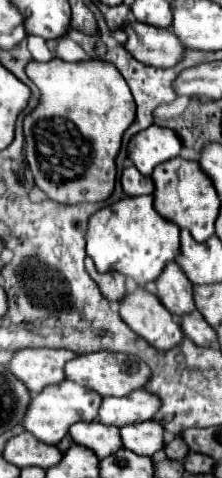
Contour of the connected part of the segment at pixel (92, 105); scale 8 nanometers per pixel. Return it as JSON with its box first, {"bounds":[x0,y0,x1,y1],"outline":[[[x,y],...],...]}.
{"bounds":[25,57,135,203],"outline":[[[59,57],[51,61],[37,63],[29,61],[25,67],[27,77],[37,85],[41,97],[39,105],[25,115],[25,159],[29,169],[33,171],[35,185],[53,201],[59,203],[85,203],[85,201],[105,201],[115,185],[115,157],[121,147],[121,137],[125,129],[135,119],[135,105],[133,95],[113,65],[101,59],[87,59],[77,63],[67,63]]]}

